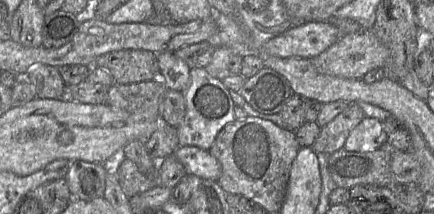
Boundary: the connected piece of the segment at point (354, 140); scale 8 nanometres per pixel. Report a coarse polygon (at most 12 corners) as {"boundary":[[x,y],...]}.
{"boundary":[[370,117],[350,132],[343,149],[369,152],[387,139],[383,123]]}

